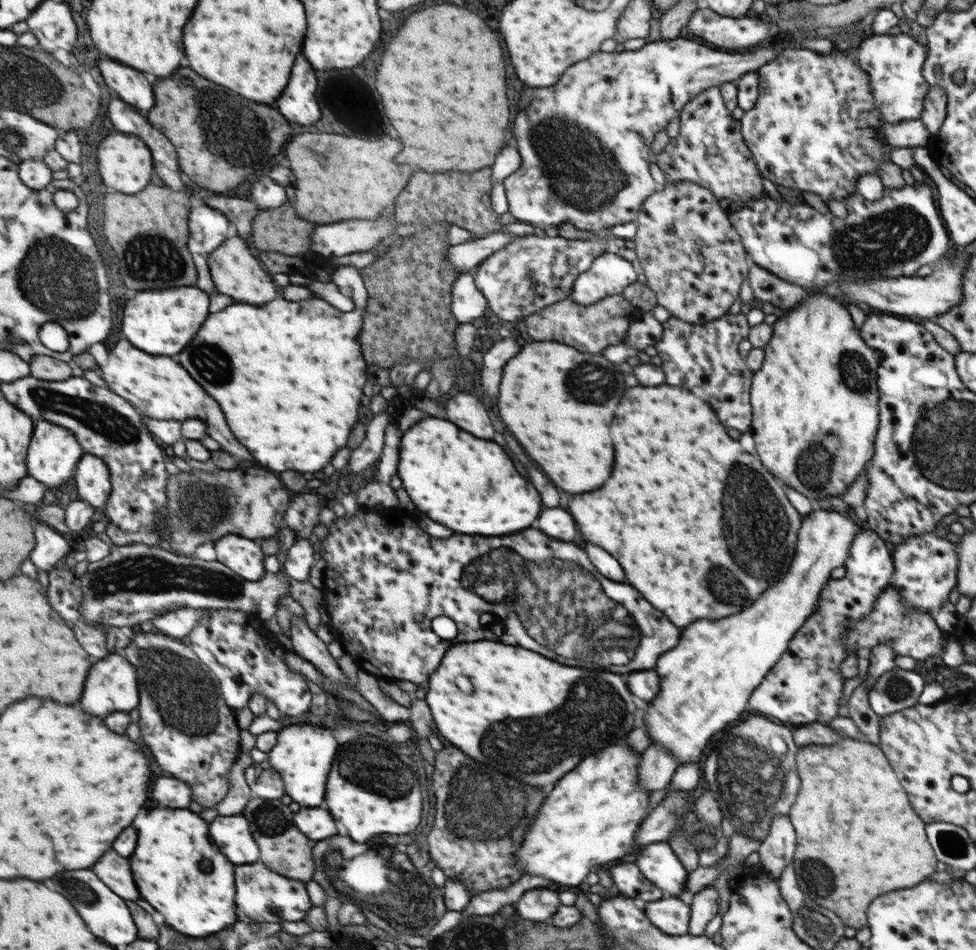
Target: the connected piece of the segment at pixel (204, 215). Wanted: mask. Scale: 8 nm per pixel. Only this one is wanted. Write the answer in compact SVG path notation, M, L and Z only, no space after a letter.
M199 206L191 212L191 254L195 256L198 269L199 286L209 292L215 293L215 281L210 270L207 258L219 248L225 240L233 234L234 228L223 212L213 210L211 206Z

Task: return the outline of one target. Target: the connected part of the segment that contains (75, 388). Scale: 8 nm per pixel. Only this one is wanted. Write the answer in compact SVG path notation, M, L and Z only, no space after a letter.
M77 376L61 382L22 378L13 384L3 384L3 392L11 404L29 413L35 422L45 419L71 429L86 453L106 460L114 487L108 506L102 509L108 518L102 537L119 546L148 544L167 547L160 532L152 530L152 526L159 513L166 514L169 502L166 488L171 472L165 464L161 446L153 440L144 416L137 412L134 404L129 404L119 393L99 388Z

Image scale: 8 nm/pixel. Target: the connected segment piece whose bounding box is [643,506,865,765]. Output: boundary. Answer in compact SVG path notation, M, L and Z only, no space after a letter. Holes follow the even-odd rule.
M848 506L848 512L812 510L803 517L794 560L791 560L788 571L777 584L767 587L750 606L737 614L727 616L725 620L697 620L695 624L689 624L685 630L681 630L677 646L661 654L655 664L655 672L659 676L659 692L647 703L643 712L643 727L651 740L650 745L659 745L671 753L679 765L683 765L683 762L697 762L701 750L707 744L707 738L725 729L725 724L737 721L739 714L745 710L749 694L764 681L767 671L785 654L790 640L801 628L803 620L813 614L811 608L817 600L821 586L829 580L829 570L835 566L843 566L849 557L850 544L861 529L865 529L862 508ZM851 515L855 515L858 522L854 522L850 518Z

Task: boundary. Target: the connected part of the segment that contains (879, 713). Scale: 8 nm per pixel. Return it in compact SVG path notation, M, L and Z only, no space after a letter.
M893 667L884 672L868 690L871 711L879 718L915 707L926 680L916 670Z

